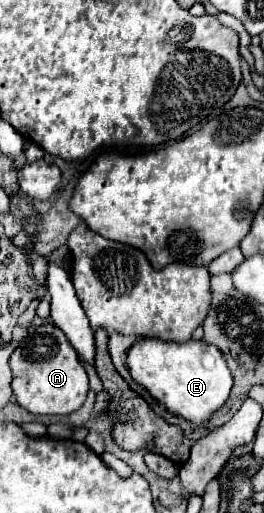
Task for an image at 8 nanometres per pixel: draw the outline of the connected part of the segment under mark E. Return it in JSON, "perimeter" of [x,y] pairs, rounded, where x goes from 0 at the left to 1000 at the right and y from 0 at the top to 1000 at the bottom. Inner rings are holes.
{"perimeter":[[[534,661],[481,684],[481,715],[496,735],[542,750],[580,778],[617,786],[648,805],[723,821],[784,825],[867,778],[883,735],[837,684],[777,665],[633,669],[602,661]]]}

